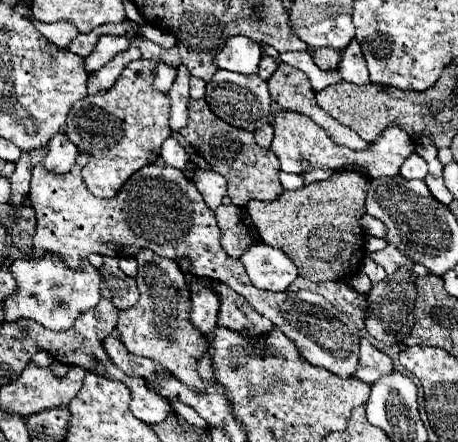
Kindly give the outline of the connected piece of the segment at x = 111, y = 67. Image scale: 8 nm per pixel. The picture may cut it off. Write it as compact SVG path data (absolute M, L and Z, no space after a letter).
M130 46L126 52L114 56L106 66L102 66L100 70L92 72L88 78L88 94L98 94L102 90L108 90L114 86L114 82L118 80L120 72L126 68L128 62L138 60L140 58L140 50L136 46Z

